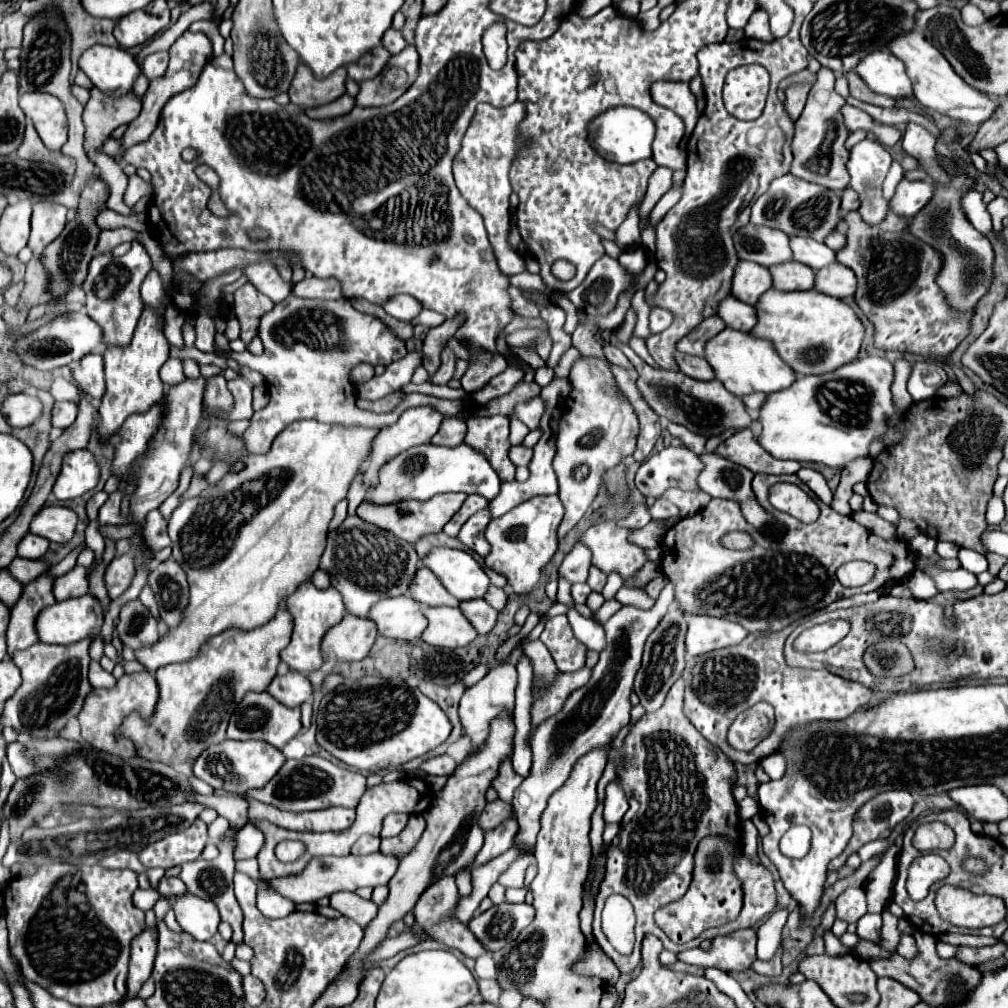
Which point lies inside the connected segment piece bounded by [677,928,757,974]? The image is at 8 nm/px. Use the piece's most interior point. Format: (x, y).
(735, 952)

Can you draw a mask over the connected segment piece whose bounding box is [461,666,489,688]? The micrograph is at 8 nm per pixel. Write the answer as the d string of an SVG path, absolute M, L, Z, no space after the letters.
M485 666L485 668L473 668L471 672L467 672L467 674L463 676L461 682L463 682L467 688L469 688L469 686L475 686L475 684L477 684L477 682L487 674L487 672L489 672L487 666Z

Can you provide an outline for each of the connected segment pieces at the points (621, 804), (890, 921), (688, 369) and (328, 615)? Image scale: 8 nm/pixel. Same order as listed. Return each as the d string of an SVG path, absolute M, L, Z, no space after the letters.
M613 780L607 786L607 796L605 796L605 812L603 812L605 822L621 822L627 808L629 808L629 802L621 780Z
M883 912L883 932L881 932L881 942L879 946L887 952L895 952L897 944L899 944L901 932L897 930L897 918L891 912Z
M681 352L681 358L677 358L677 364L679 364L679 370L691 378L715 380L715 372L705 358L697 358L697 356L689 356Z
M305 580L295 594L289 596L287 600L287 608L293 614L295 626L293 626L293 636L291 636L291 644L281 652L281 660L289 664L291 670L301 672L301 674L311 674L315 670L319 670L325 662L323 652L321 652L321 640L327 634L327 630L335 624L341 622L341 618L345 616L345 602L341 598L341 594L335 588L327 588L327 590L319 590L311 580Z

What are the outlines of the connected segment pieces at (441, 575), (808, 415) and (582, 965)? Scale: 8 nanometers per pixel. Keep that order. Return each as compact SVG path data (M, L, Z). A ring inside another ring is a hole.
M435 548L427 558L423 558L423 566L433 570L441 584L461 602L483 598L491 584L475 558L463 550Z
M871 354L851 364L845 364L829 374L797 378L789 388L767 396L759 416L763 430L757 440L775 458L789 458L797 462L819 462L829 468L845 468L849 462L869 456L873 440L881 440L885 448L891 448L905 438L905 422L907 422L907 408L901 412L893 404L891 394L893 374L895 374L893 364L885 356ZM893 416L897 420L893 426L889 426L889 418Z
M587 944L583 959L573 966L573 971L585 978L589 976L605 980L605 984L610 986L613 986L621 975L613 960L609 960L609 956L605 956L605 952L597 948L597 944Z

